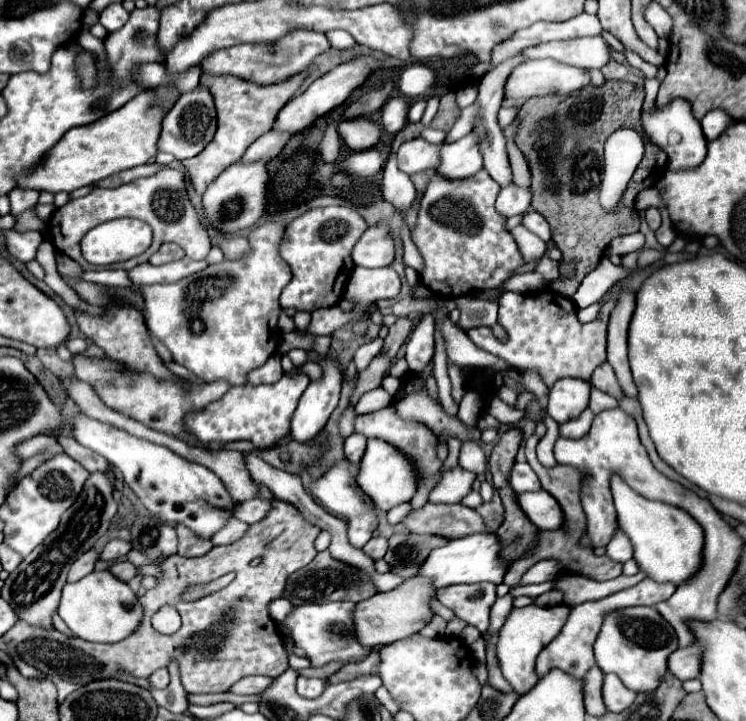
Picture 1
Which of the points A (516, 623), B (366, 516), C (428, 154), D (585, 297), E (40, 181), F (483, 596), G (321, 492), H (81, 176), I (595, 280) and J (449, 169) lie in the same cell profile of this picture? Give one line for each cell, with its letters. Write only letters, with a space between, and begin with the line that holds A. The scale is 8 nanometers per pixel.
A
B G
C
D I
E H
F
J

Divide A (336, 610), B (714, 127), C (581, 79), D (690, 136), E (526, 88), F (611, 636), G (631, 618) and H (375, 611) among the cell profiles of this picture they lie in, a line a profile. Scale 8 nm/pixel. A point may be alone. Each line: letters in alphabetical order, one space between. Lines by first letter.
A
B
C E
D
F G
H

